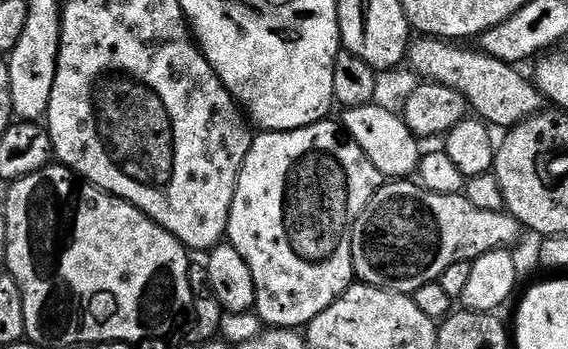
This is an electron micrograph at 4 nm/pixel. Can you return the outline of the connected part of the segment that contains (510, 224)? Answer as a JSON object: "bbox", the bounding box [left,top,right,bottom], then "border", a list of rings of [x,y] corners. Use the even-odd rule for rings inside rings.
{"bbox":[397,193,523,291],"border":[[[433,193],[433,197],[431,197],[429,203],[431,203],[431,207],[433,207],[433,211],[435,211],[435,215],[439,219],[439,225],[441,225],[443,253],[439,255],[435,267],[431,267],[429,271],[423,271],[421,275],[419,273],[417,275],[411,273],[411,279],[397,283],[397,287],[401,287],[401,289],[415,289],[417,291],[419,283],[422,283],[422,285],[423,281],[431,283],[431,277],[440,280],[441,275],[447,273],[447,269],[451,269],[451,265],[474,260],[475,253],[483,255],[483,249],[487,249],[487,247],[491,248],[493,243],[495,243],[495,251],[512,248],[512,243],[520,237],[521,231],[523,232],[522,224],[518,223],[512,215],[506,213],[504,210],[484,211],[483,208],[476,207],[471,200],[465,198],[464,194],[440,195],[439,193]],[[455,247],[459,249],[459,255],[461,255],[463,247],[465,247],[467,257],[455,257]]]}

